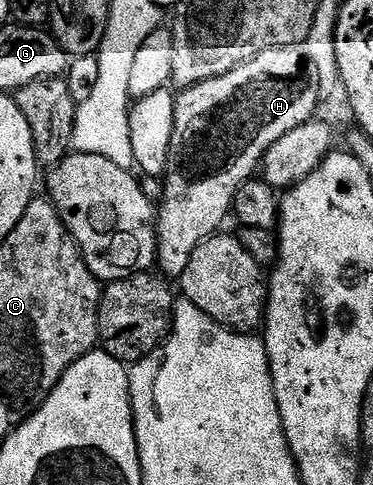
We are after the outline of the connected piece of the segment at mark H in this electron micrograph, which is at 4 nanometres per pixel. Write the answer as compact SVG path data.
M297 45L284 48L269 48L260 54L256 54L251 60L246 60L240 66L236 66L228 74L217 76L216 78L208 78L208 82L200 82L191 88L183 88L177 93L174 101L174 129L172 130L170 153L168 154L168 162L166 163L166 171L164 173L164 187L162 189L160 203L156 208L156 219L158 221L156 268L163 277L182 277L184 270L188 270L188 262L191 260L196 246L200 246L200 242L204 242L209 236L215 235L215 233L221 229L218 227L225 222L226 215L228 217L231 215L234 200L238 197L238 191L259 171L262 159L266 157L266 151L276 142L280 142L280 138L284 138L284 134L296 130L296 126L304 126L309 120L315 119L317 112L314 111L318 108L318 94L320 98L324 84L320 79L319 69L317 72L317 70L306 61L306 56L302 51L303 49Z

